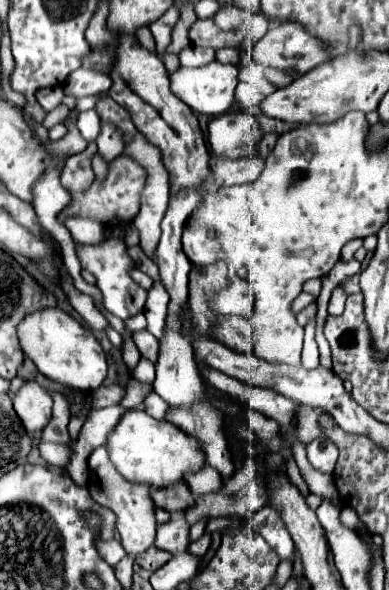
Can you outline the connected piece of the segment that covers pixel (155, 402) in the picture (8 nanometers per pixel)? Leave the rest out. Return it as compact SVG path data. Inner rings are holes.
M150 392L150 394L146 396L146 400L144 400L144 410L146 410L150 416L154 416L154 418L164 418L164 412L168 410L168 404L166 404L158 394Z

